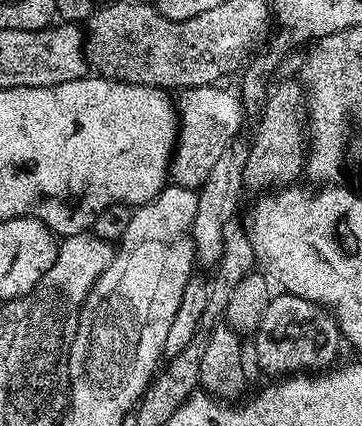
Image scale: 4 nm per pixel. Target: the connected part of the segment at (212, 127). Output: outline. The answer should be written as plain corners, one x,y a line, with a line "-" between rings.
221,84
197,86
180,95
179,129
171,163
171,178
184,190
197,190
204,186
219,156
228,154
234,143
238,141
237,133
241,130
243,107
240,97
234,91
232,94
223,87

